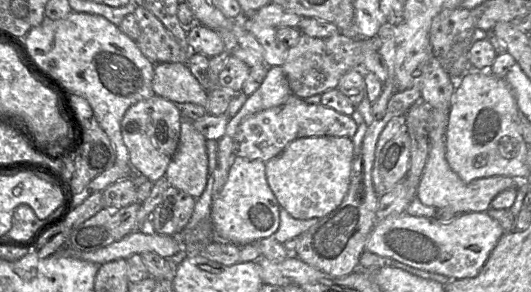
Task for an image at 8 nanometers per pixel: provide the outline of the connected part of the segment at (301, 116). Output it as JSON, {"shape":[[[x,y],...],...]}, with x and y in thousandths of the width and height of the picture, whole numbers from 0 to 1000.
{"shape":[[[550,325],[537,353],[465,401],[439,473],[439,531],[497,558],[524,534],[552,479],[589,466],[652,466],[663,473],[672,428],[661,397],[606,356],[580,356]]]}

